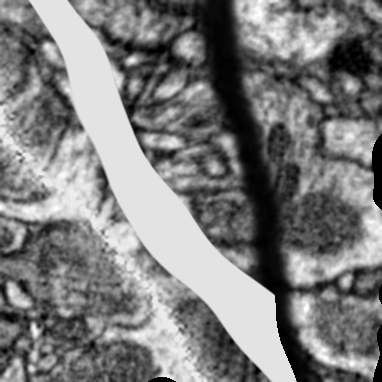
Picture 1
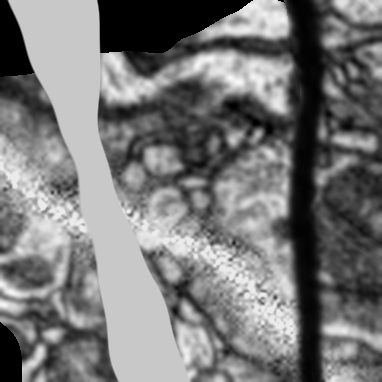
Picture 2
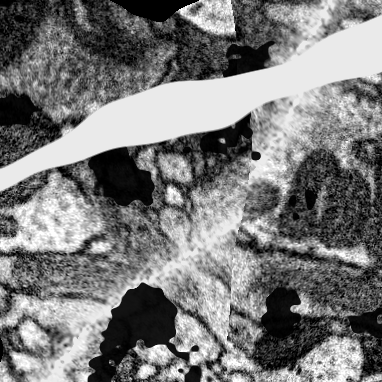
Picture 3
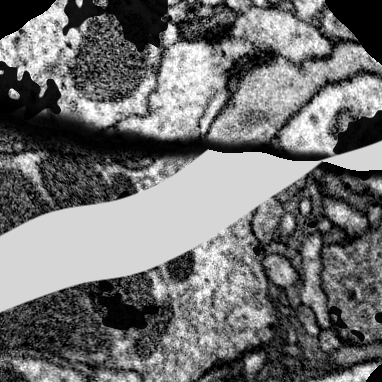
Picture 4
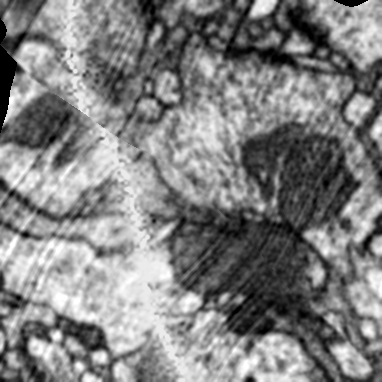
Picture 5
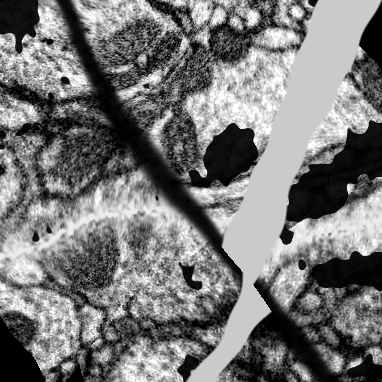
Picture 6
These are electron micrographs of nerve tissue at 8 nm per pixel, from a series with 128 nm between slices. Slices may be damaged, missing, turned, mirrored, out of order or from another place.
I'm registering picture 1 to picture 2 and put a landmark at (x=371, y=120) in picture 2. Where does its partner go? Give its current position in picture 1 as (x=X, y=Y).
(x=379, y=105)

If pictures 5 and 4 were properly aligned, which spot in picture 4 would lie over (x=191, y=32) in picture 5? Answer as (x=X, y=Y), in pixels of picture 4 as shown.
(x=296, y=342)

